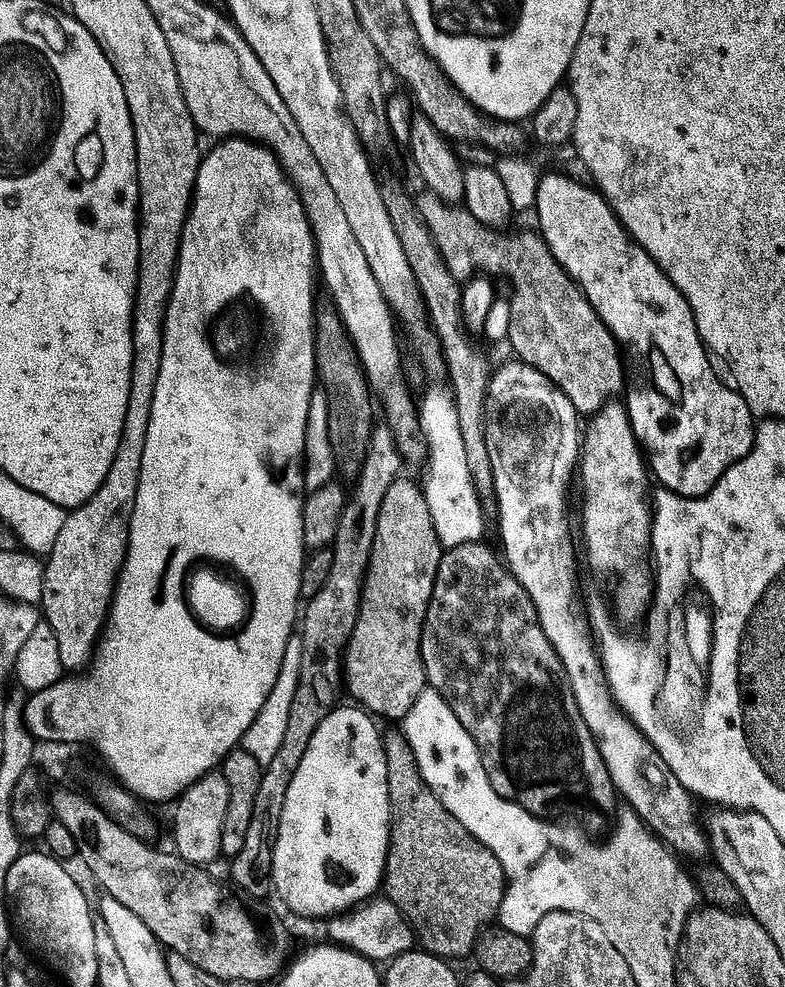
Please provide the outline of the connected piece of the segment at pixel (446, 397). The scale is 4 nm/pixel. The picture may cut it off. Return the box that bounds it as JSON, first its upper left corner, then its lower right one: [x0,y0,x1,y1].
[418,391,486,549]

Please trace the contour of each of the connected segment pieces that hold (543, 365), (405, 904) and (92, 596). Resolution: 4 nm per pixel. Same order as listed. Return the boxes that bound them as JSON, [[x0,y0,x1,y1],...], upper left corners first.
[[415,190,626,418],[383,735,508,962],[42,430,146,674]]

